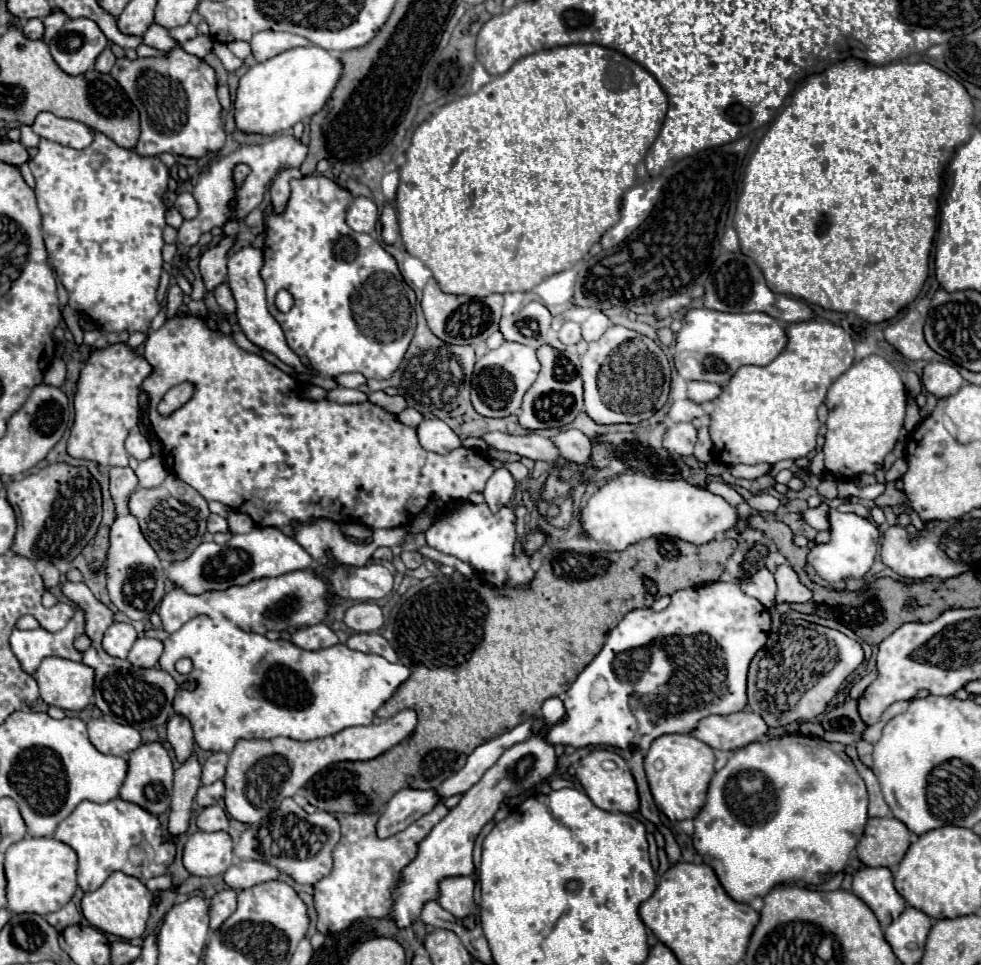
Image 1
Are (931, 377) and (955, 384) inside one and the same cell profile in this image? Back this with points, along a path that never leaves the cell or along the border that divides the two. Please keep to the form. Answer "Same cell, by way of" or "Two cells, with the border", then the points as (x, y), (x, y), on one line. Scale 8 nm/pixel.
Same cell, by way of (943, 384)

